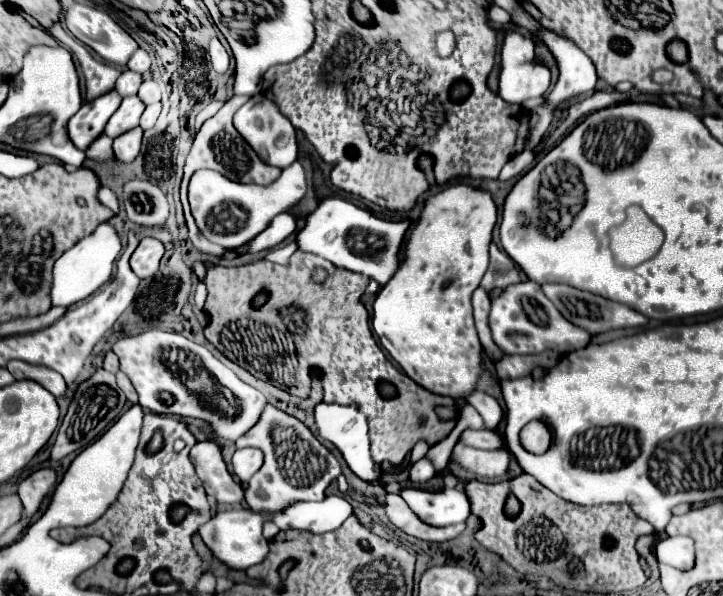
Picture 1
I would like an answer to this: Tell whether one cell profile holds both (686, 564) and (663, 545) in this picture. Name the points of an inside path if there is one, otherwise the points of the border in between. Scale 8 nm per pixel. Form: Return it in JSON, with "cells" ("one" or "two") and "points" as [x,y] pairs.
{"cells":"one","points":[[677,551]]}

